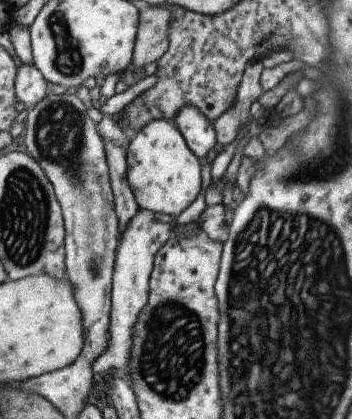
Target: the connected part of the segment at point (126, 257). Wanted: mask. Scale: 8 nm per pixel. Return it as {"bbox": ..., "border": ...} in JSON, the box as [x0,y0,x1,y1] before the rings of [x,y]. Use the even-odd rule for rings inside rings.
{"bbox":[94,209,176,381],"border":[[[140,209],[138,215],[128,225],[126,233],[121,236],[117,252],[117,263],[113,274],[113,314],[111,317],[112,345],[107,353],[102,353],[94,363],[94,373],[104,375],[112,367],[118,367],[123,376],[131,381],[130,357],[134,347],[134,329],[140,319],[140,313],[148,305],[150,296],[150,281],[155,267],[155,258],[158,251],[168,243],[176,231],[174,220],[162,223],[153,219],[154,214],[148,209]]]}

